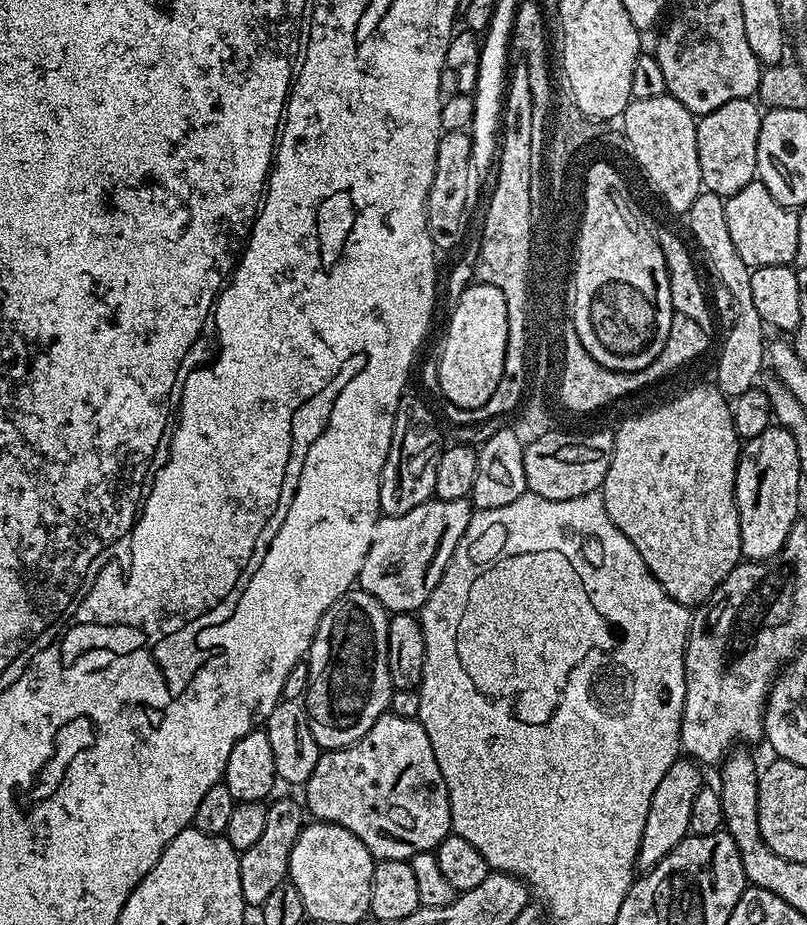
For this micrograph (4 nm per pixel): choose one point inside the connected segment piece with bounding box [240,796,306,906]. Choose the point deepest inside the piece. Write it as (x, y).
(264, 867)

